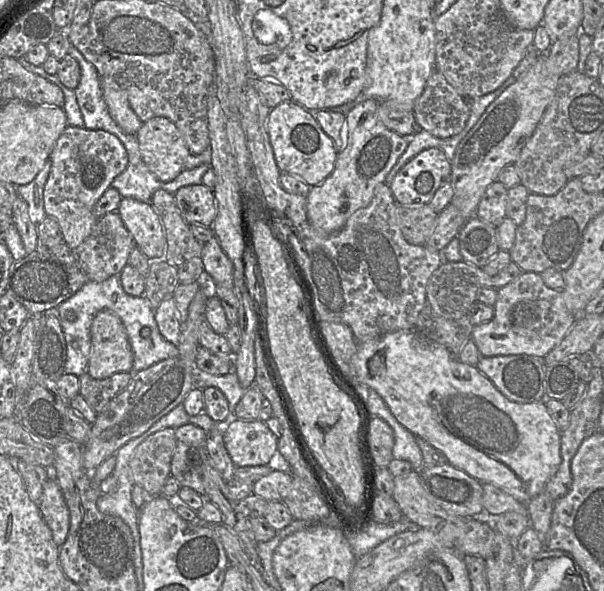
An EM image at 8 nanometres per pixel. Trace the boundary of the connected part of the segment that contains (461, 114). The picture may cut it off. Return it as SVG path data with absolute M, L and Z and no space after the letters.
M435 69L413 106L416 127L438 138L454 136L469 117L470 101L459 95Z

